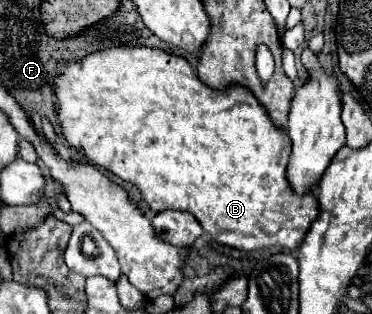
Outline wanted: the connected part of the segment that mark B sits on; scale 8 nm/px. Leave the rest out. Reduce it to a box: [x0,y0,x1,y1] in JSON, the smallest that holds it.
[54,47,320,251]

